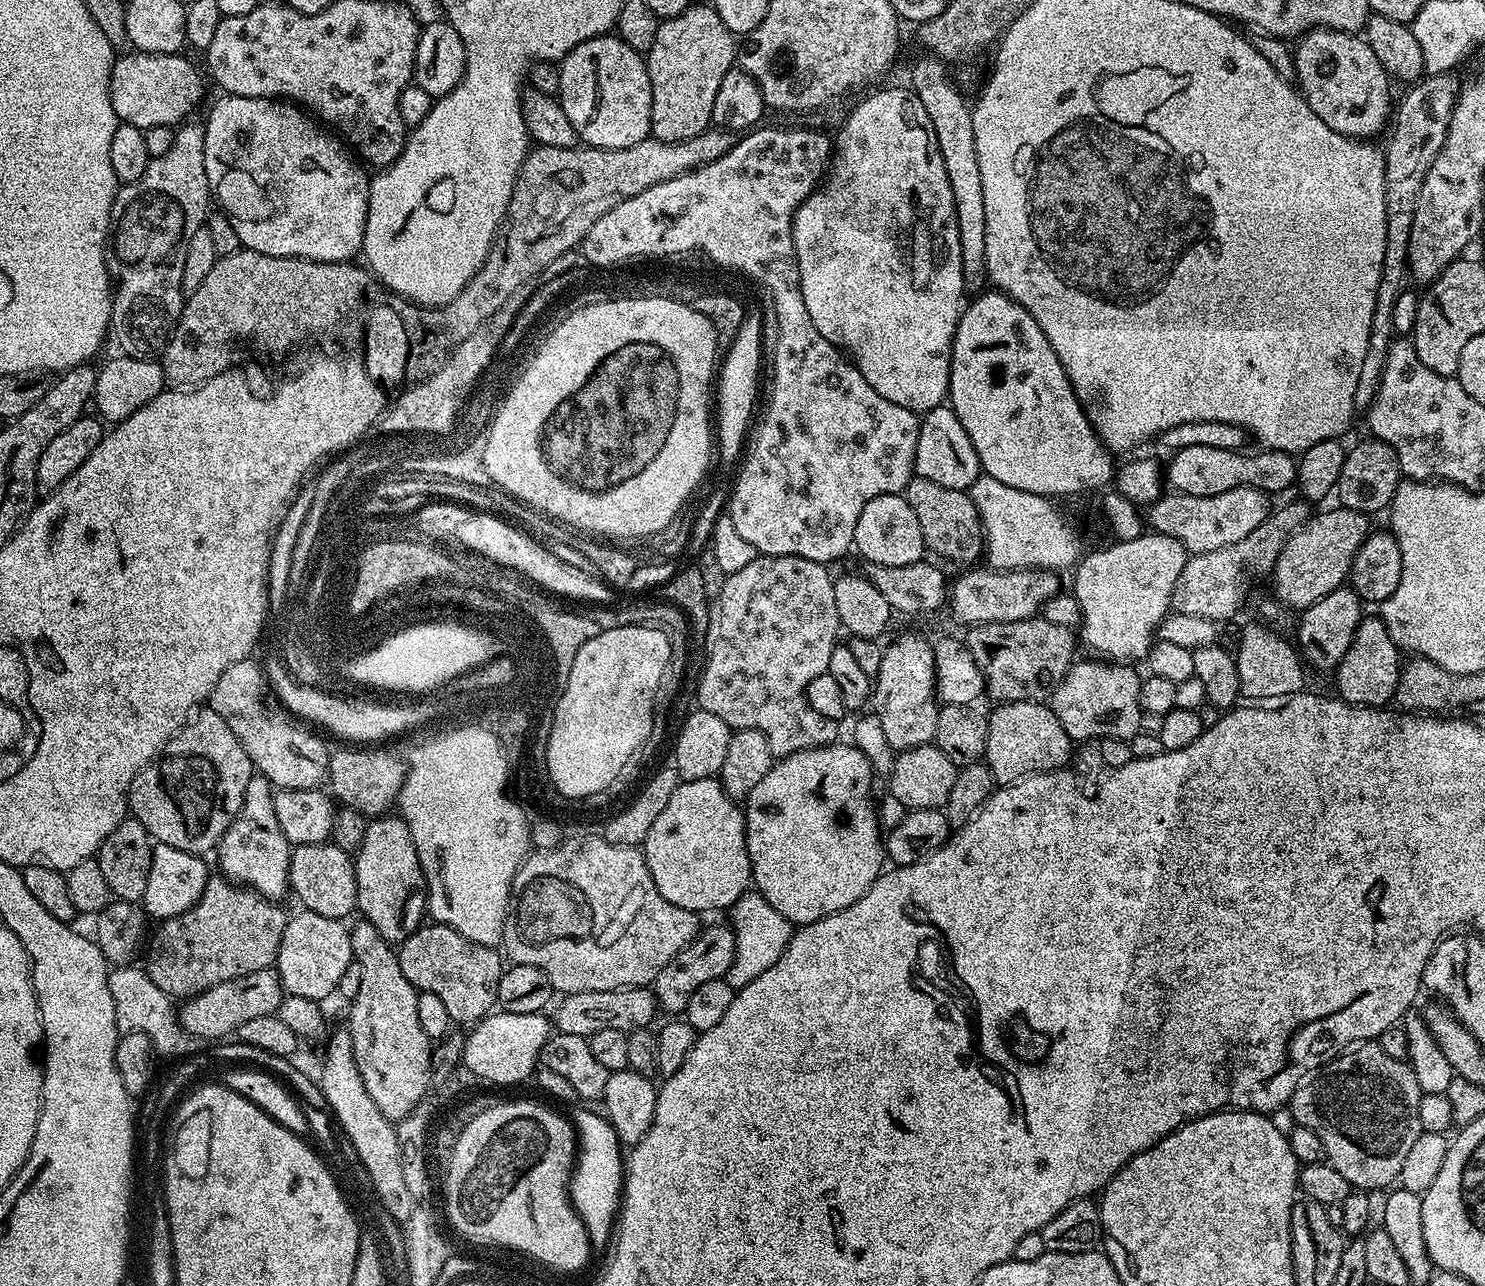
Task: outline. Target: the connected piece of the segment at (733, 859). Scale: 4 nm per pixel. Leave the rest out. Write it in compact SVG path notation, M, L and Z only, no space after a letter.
M716 778L681 782L670 797L670 802L666 802L662 814L658 814L654 826L650 826L650 834L646 834L642 851L650 870L650 878L654 878L654 886L658 886L658 894L662 894L666 902L682 906L682 910L705 914L704 912L716 912L719 908L731 909L732 904L738 902L738 898L742 898L742 894L749 891L752 884L744 813L741 805L724 792L722 784Z

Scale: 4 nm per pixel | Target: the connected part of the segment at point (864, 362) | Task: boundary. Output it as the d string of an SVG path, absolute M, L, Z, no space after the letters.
M907 87L904 88L884 88L881 92L876 92L873 96L866 97L849 114L848 121L840 128L840 133L834 136L834 151L830 157L830 171L827 173L826 179L817 187L816 191L808 195L802 202L802 206L798 206L796 216L792 220L792 237L794 238L800 285L802 286L802 302L806 302L806 311L810 314L810 322L814 322L814 330L818 330L818 334L822 334L822 338L826 338L826 342L835 344L841 350L846 349L851 363L855 364L856 369L862 374L862 378L866 378L866 382L870 382L870 386L874 386L874 390L878 390L878 394L882 394L882 398L887 398L889 402L895 402L897 406L906 406L906 410L911 412L923 414L931 408L941 407L948 395L950 362L952 361L952 339L956 333L956 324L960 321L962 305L966 300L966 289L964 287L964 271L962 270L962 246L958 238L958 218L954 214L954 194L950 191L950 178L946 178L946 166L942 166L942 150L938 150L938 138L934 138L934 126L930 126L930 118L926 114L926 109L922 107L922 102L916 97L915 92Z

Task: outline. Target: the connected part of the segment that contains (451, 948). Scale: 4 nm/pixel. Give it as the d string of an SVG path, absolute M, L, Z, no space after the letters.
M428 922L402 941L398 955L402 974L406 974L417 993L435 994L446 1006L453 1025L475 1025L497 1007L502 956L495 947L470 942L470 938L462 938L458 930L445 924Z

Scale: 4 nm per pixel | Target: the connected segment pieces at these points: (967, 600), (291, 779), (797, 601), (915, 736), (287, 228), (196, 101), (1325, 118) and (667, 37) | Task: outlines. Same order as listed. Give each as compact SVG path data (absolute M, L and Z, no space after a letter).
M972 566L969 572L964 572L956 581L951 581L950 591L946 596L946 604L950 609L952 607L952 616L957 620L958 623L964 624L963 626L971 626L973 624L993 624L994 622L1018 622L1019 620L1031 620L1041 611L1043 604L1049 600L1051 596L1055 596L1057 592L1061 591L1062 584L1055 571L1046 568L1010 568L1007 570L993 570L991 567L983 566L984 568L976 568L980 566Z
M249 658L234 662L234 666L218 678L206 704L222 722L226 722L226 726L230 726L230 730L234 730L234 738L242 742L242 750L246 750L253 769L266 777L273 789L320 788L327 781L330 748L279 700L259 660Z
M757 555L750 566L737 572L729 572L723 577L724 585L720 588L720 593L715 593L708 609L708 629L703 650L704 670L700 674L700 685L696 691L696 699L699 707L710 714L718 714L722 722L726 722L733 730L749 728L750 730L762 730L768 739L768 748L773 757L789 756L795 752L801 752L807 748L821 748L823 744L833 743L837 739L837 721L822 718L822 714L817 714L815 710L810 710L806 702L806 686L810 686L813 678L818 678L818 674L828 671L830 666L830 654L838 646L836 635L841 635L842 629L838 618L838 606L834 606L834 576L828 573L829 569L823 564L798 558L797 556L761 556Z
M908 632L900 636L892 645L884 648L882 666L874 677L874 713L882 722L882 731L893 752L899 754L935 741L936 727L940 708L936 699L936 671L934 670L934 654L932 644L924 641L916 632Z
M227 94L219 98L209 110L208 120L203 121L206 178L215 203L220 203L219 211L234 226L241 245L271 256L297 256L318 262L355 261L364 246L368 213L370 176L364 173L365 165L295 103Z
M129 51L129 56L124 56L115 61L110 74L110 102L116 111L117 121L133 124L136 128L149 128L171 124L179 126L193 115L192 112L200 104L204 96L204 80L200 72L184 57L184 54L171 56L170 54L150 54L149 52Z
M1313 28L1295 41L1294 57L1298 91L1330 130L1353 138L1376 138L1372 136L1383 128L1385 131L1394 112L1394 96L1392 100L1388 90L1390 77L1363 35Z
M693 3L682 14L660 21L654 46L646 54L652 87L651 139L682 142L708 129L718 85L737 60L737 37L718 18L715 7Z

